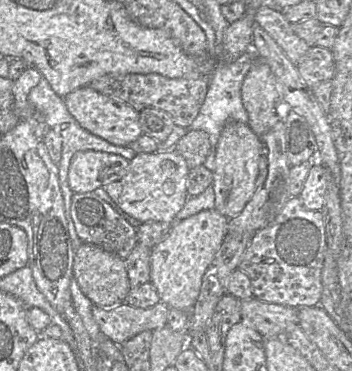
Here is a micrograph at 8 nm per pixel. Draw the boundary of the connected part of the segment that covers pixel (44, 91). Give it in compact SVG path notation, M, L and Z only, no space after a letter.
M44 77L41 78L40 82L34 88L32 88L28 94L28 102L33 106L33 108L42 117L42 119L44 119L49 128L54 130L62 139L62 155L60 162L57 164L59 171L59 186L63 196L65 216L68 222L69 234L72 240L72 247L74 252L76 252L83 244L83 242L76 232L70 211L71 200L74 193L68 183L68 171L72 156L78 151L94 150L117 154L130 161L137 155L137 153L127 146L113 145L108 141L98 136L95 136L82 128L68 111L63 98L64 97L60 97L53 91L50 84Z

